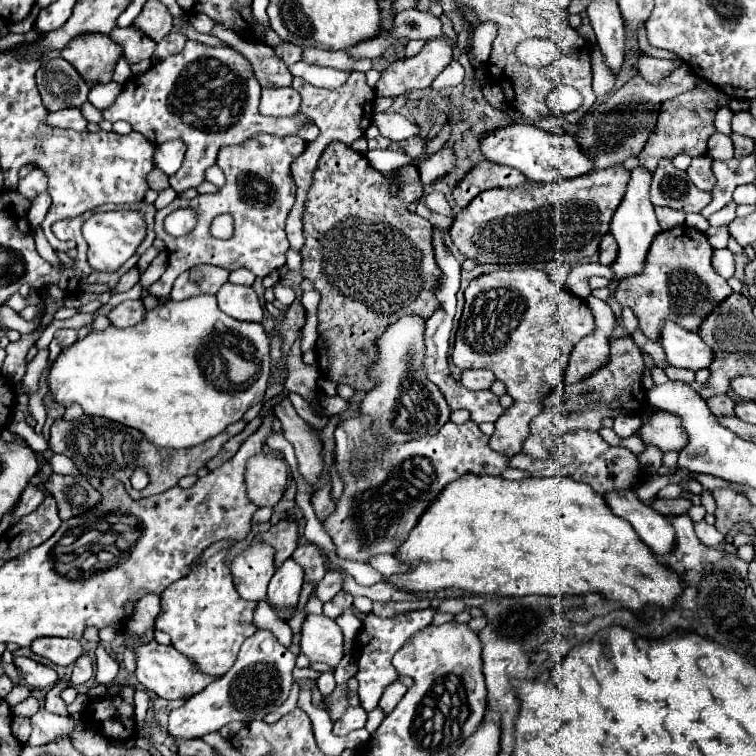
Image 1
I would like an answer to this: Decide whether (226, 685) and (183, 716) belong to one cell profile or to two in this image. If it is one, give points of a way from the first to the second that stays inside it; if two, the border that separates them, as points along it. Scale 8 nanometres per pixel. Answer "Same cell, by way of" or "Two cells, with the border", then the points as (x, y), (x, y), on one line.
Same cell, by way of (191, 715)

